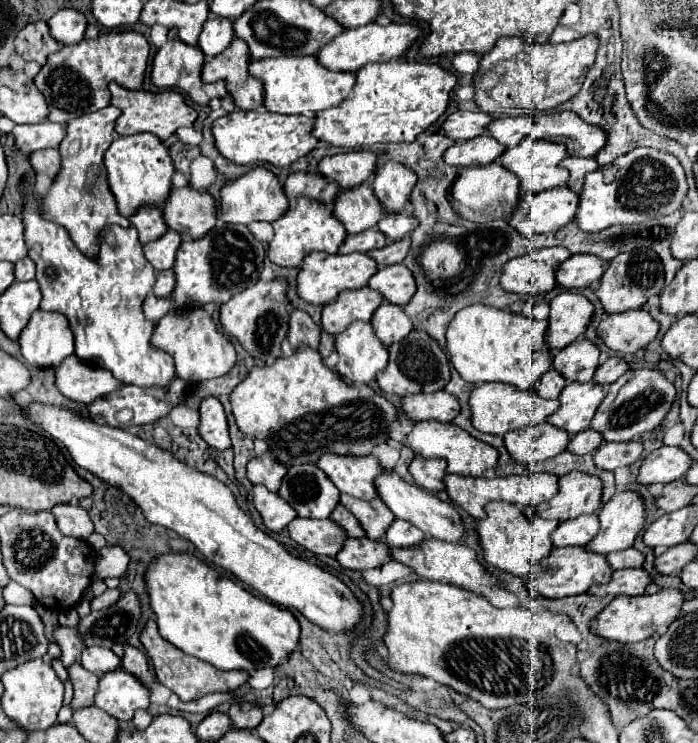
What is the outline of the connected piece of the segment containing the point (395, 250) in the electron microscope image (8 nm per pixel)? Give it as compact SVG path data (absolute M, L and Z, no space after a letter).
M405 236L403 240L397 240L385 248L379 248L379 250L373 250L369 252L371 258L375 258L375 262L379 266L385 266L385 264L397 264L397 262L403 262L407 252L411 248L411 238Z

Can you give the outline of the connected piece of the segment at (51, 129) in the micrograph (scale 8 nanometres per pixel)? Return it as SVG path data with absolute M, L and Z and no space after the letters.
M45 120L39 124L19 124L11 130L11 134L17 148L25 154L31 154L35 150L59 148L61 140L65 138L65 126Z

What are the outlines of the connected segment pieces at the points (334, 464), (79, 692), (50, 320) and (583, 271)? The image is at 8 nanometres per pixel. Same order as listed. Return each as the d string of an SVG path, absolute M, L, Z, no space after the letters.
M325 454L317 466L329 476L339 492L355 496L359 500L375 500L375 478L383 472L383 466L375 456L337 456Z
M79 662L69 668L69 678L75 688L75 696L71 700L73 710L81 710L95 704L95 694L99 688L99 676L95 672L87 672Z
M33 312L29 324L19 336L21 354L31 366L57 368L73 354L73 332L69 320L59 312Z
M573 254L557 268L557 284L563 288L595 286L605 272L605 260L595 254Z

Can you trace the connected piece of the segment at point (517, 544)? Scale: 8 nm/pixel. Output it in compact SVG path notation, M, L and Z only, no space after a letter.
M489 502L487 506L487 518L479 520L477 530L481 538L481 546L485 550L485 562L489 566L501 568L505 572L511 572L521 578L529 578L531 572L539 574L545 568L541 566L541 560L549 556L553 550L551 534L561 524L559 520L545 520L537 514L531 518L523 514L523 510L509 502Z

